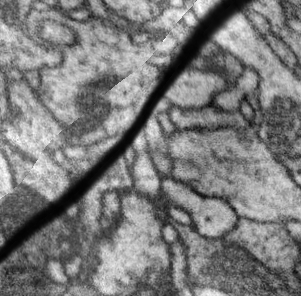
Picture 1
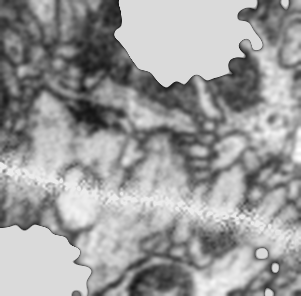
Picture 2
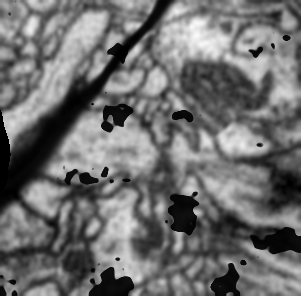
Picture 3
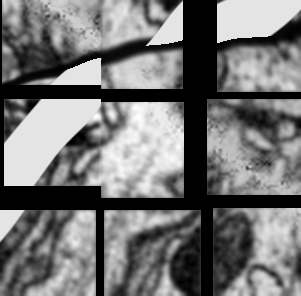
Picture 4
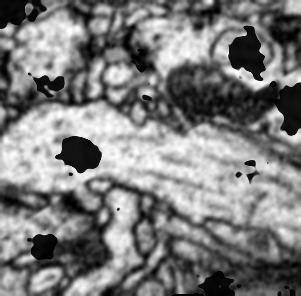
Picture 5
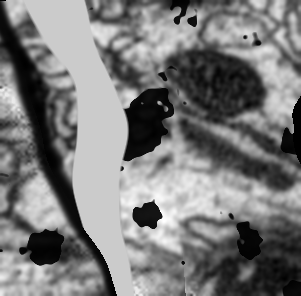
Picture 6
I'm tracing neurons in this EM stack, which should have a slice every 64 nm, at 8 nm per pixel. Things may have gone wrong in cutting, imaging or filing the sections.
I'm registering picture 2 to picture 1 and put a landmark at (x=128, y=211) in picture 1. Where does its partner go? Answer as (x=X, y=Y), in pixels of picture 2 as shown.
(x=106, y=131)

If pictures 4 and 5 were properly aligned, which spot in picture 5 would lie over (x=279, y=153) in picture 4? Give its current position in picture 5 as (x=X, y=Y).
(x=119, y=24)

